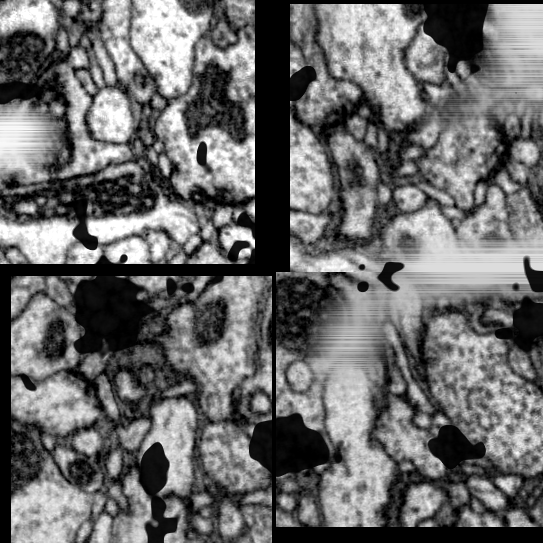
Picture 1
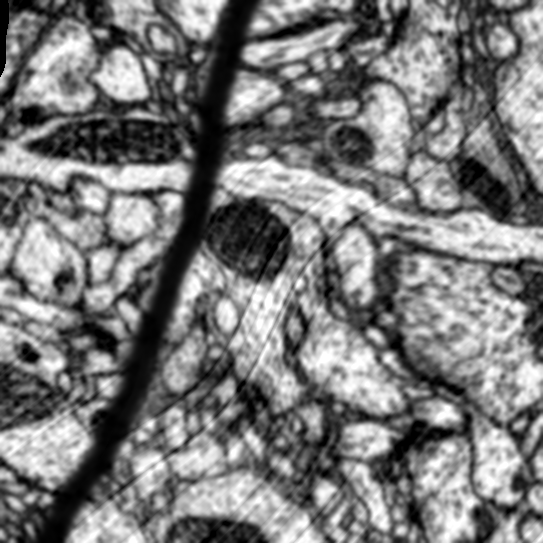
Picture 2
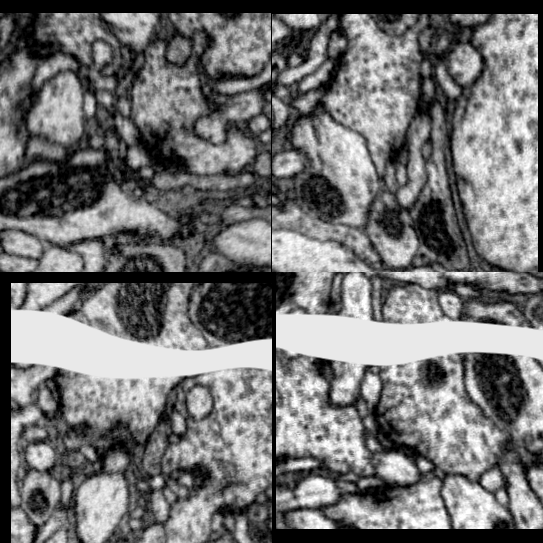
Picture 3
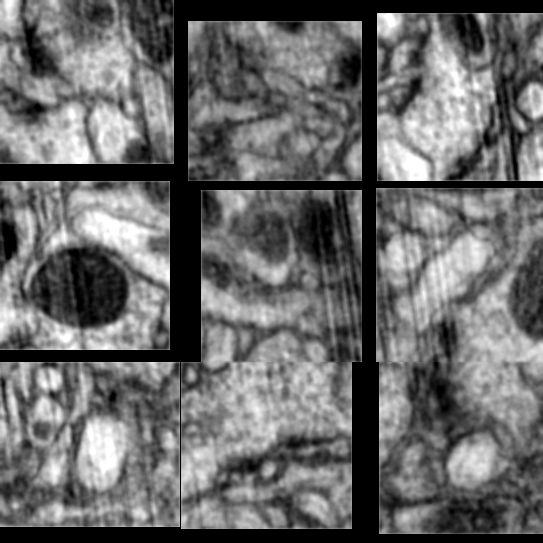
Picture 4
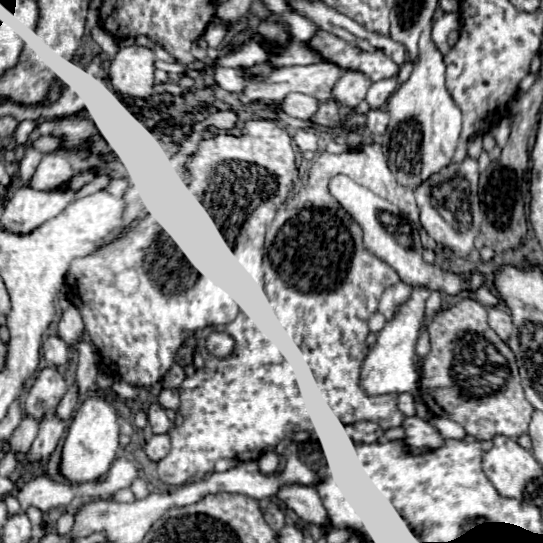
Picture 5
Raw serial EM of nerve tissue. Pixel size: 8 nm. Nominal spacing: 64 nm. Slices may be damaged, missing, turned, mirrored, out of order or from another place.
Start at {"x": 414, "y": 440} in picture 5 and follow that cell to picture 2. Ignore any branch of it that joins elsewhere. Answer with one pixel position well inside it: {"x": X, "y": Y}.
{"x": 444, "y": 416}

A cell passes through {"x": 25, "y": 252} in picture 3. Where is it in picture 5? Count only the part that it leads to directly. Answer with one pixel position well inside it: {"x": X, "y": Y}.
{"x": 52, "y": 174}

